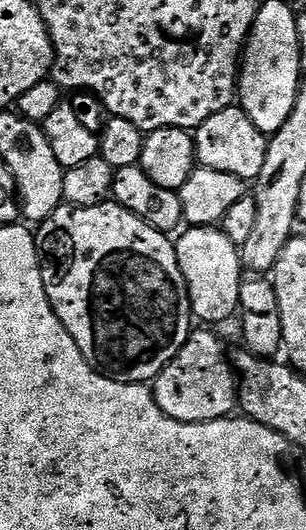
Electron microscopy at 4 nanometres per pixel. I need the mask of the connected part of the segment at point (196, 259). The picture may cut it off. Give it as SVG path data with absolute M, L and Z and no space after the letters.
M213 225L190 226L176 238L175 252L182 275L186 279L194 318L198 322L205 322L202 323L205 325L215 325L211 323L221 323L230 316L232 318L238 312L240 285L243 280L242 259L239 258L238 246L229 240L222 228Z

